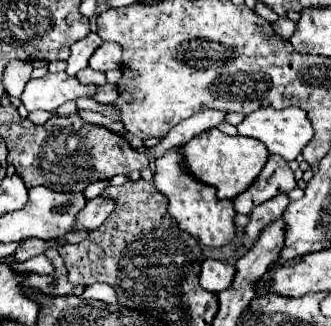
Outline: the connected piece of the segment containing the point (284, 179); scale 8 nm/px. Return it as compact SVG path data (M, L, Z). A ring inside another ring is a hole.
M270 155L256 181L234 199L234 209L236 213L250 215L256 205L276 197L278 193L290 193L294 187L296 179L288 163L282 157Z

